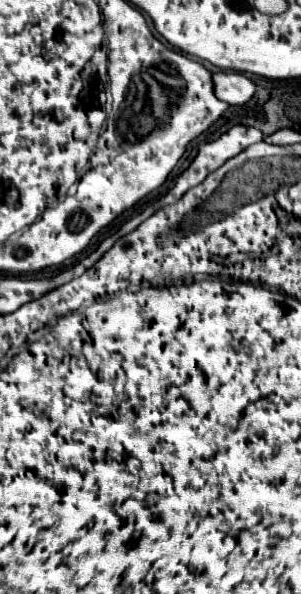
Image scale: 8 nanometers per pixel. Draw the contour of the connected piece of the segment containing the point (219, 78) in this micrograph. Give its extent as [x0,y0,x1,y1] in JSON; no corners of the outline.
[213,73,255,105]

